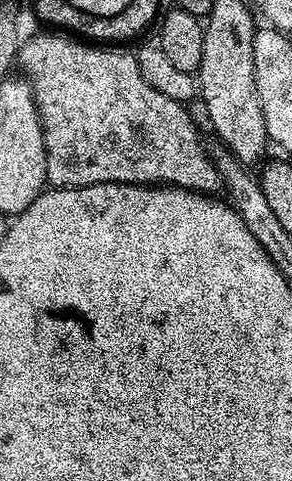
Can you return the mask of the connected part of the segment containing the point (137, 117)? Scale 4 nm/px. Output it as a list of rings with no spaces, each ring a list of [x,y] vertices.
[[[41,31],[38,37],[33,37],[29,42],[27,40],[20,46],[19,50],[19,67],[21,65],[20,72],[24,74],[30,85],[33,86],[33,98],[37,104],[37,114],[41,120],[41,130],[43,131],[43,143],[45,144],[45,158],[47,159],[47,175],[45,176],[46,182],[54,189],[82,189],[88,185],[98,185],[98,183],[119,183],[120,185],[156,185],[158,183],[163,185],[174,185],[176,189],[191,189],[194,193],[203,193],[206,195],[216,194],[219,186],[222,184],[221,176],[217,174],[217,166],[215,164],[214,158],[211,153],[205,150],[205,145],[201,142],[201,137],[197,134],[197,127],[193,123],[193,117],[188,113],[186,106],[182,102],[176,101],[175,99],[167,99],[167,95],[162,95],[159,91],[155,91],[155,87],[151,87],[151,83],[147,83],[147,79],[143,79],[143,73],[139,71],[139,63],[137,62],[136,52],[130,51],[128,53],[128,48],[125,47],[102,47],[97,43],[86,43],[81,39],[74,39],[69,35],[62,35],[57,31]]]

